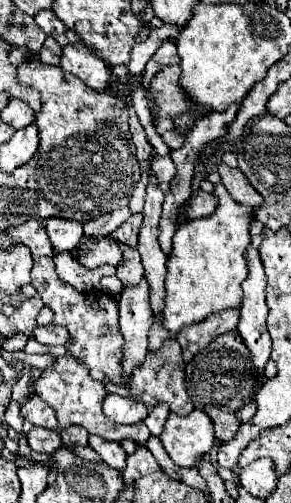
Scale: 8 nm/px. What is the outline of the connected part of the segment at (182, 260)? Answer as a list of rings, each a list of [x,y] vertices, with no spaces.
[[[223,183],[215,185],[213,193],[219,199],[215,213],[187,221],[173,235],[173,249],[167,259],[165,307],[161,315],[161,327],[173,335],[183,327],[205,321],[217,311],[239,309],[243,303],[241,281],[247,275],[243,253],[249,247],[249,221],[253,209],[235,203]]]

